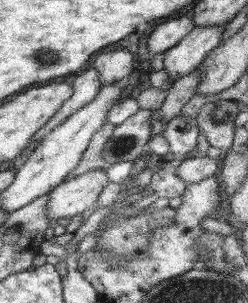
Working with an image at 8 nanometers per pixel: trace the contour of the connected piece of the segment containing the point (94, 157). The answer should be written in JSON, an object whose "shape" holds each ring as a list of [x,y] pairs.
{"shape":[[[106,123],[102,126],[101,130],[98,130],[98,132],[94,134],[78,167],[74,168],[74,171],[70,172],[70,175],[64,181],[68,181],[68,179],[75,178],[80,174],[92,170],[104,169],[107,166],[106,160],[103,158],[103,151],[106,144],[110,141],[114,130],[115,128],[112,124]]]}

